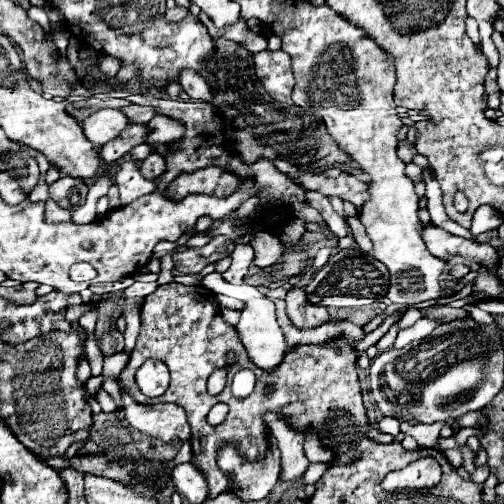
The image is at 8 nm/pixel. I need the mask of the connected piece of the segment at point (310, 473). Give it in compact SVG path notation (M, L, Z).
M309 464L309 468L307 468L307 472L302 478L302 483L304 485L315 484L323 476L325 468L327 468L327 464Z

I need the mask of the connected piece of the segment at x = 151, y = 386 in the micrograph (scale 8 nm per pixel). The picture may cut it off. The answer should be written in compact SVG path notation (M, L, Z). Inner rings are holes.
M147 360L139 366L137 374L137 386L145 396L161 396L169 386L169 370L161 360Z

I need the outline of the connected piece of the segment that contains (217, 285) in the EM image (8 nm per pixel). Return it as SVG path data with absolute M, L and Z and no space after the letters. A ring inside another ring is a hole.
M211 272L207 276L201 278L201 286L207 288L207 290L213 290L215 294L225 294L225 296L231 296L231 298L237 298L241 300L245 306L241 310L241 320L239 324L235 326L237 332L239 332L239 338L249 354L249 358L263 370L273 370L285 356L287 352L287 342L283 338L283 332L275 320L275 304L267 298L267 296L261 296L255 286L249 286L249 284L243 284L243 286L235 286L235 284L229 284L223 280L223 276L219 272Z

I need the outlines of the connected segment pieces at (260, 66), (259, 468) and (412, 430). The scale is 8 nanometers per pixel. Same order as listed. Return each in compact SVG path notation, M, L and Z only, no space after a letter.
M283 50L255 54L255 72L267 88L269 96L281 106L291 106L291 90L295 86L291 72L291 56Z
M269 438L267 456L257 462L247 462L235 452L231 444L225 444L217 454L217 464L223 472L231 474L233 492L247 502L265 498L279 480L279 472L281 472L275 438Z
M403 422L401 424L401 430L405 434L411 434L419 442L419 448L435 448L441 454L445 454L445 450L439 448L440 431L443 424L443 422L435 422L432 424L418 423L415 426L411 426L411 424Z

